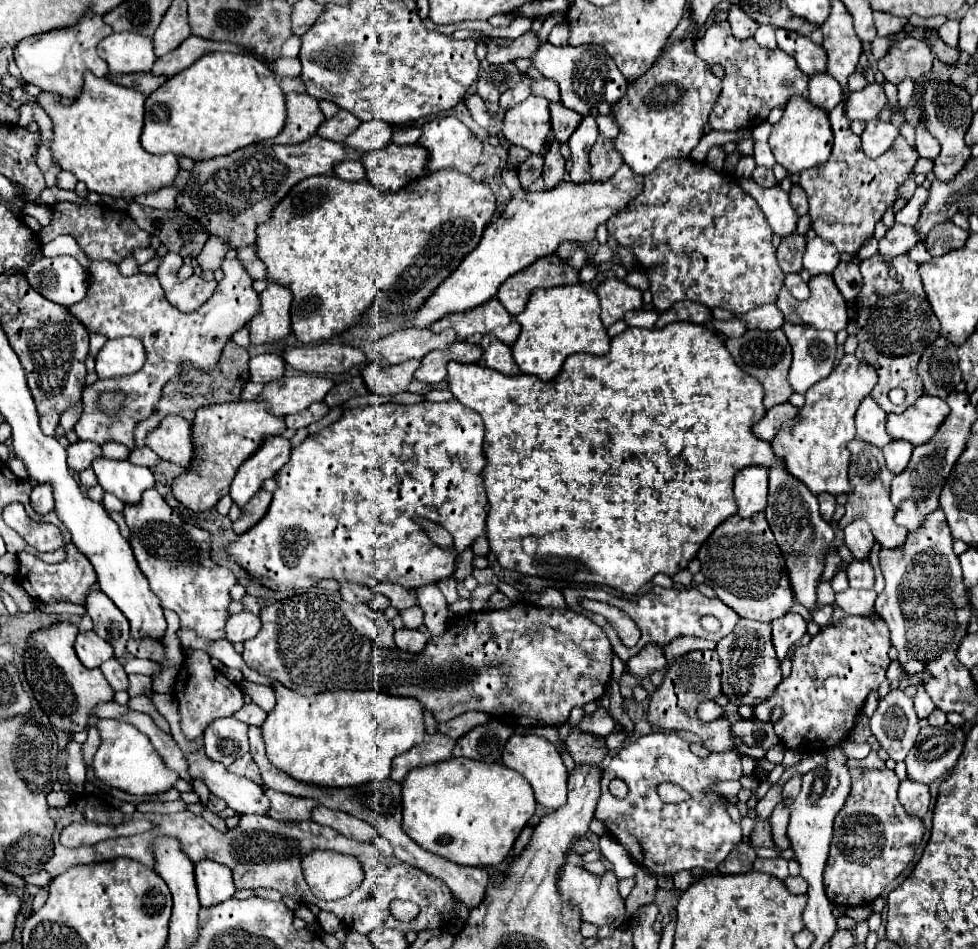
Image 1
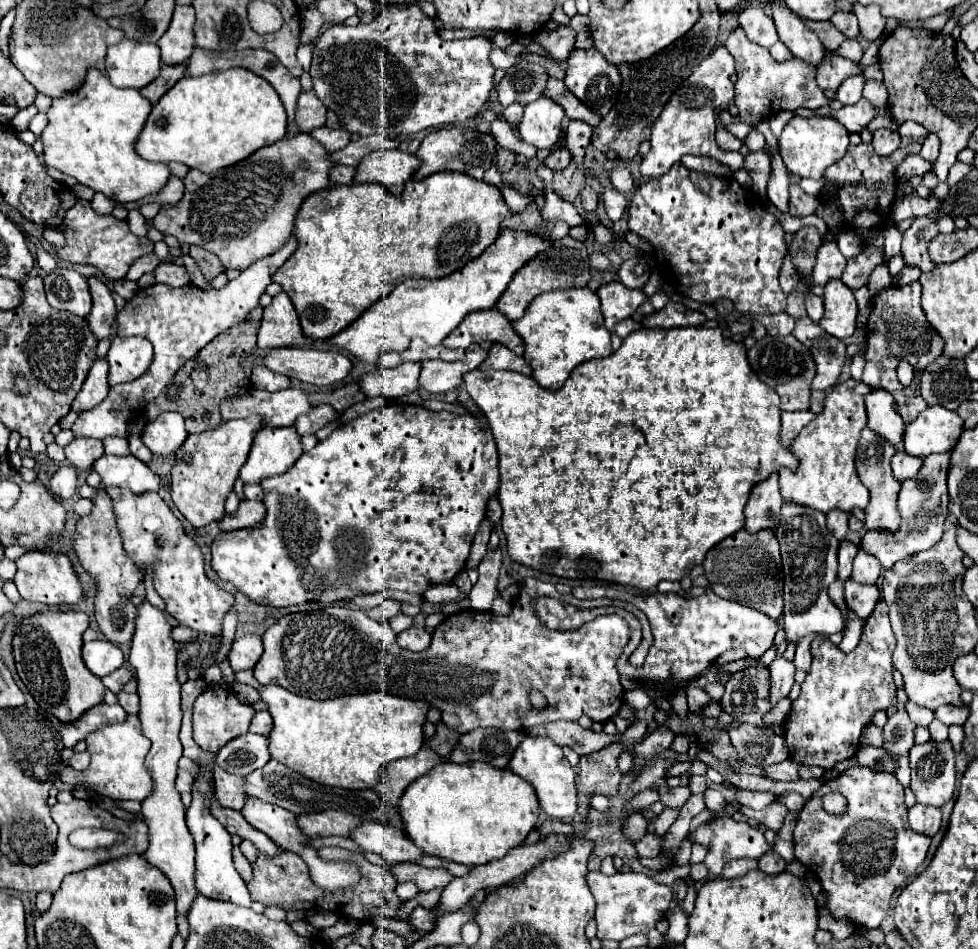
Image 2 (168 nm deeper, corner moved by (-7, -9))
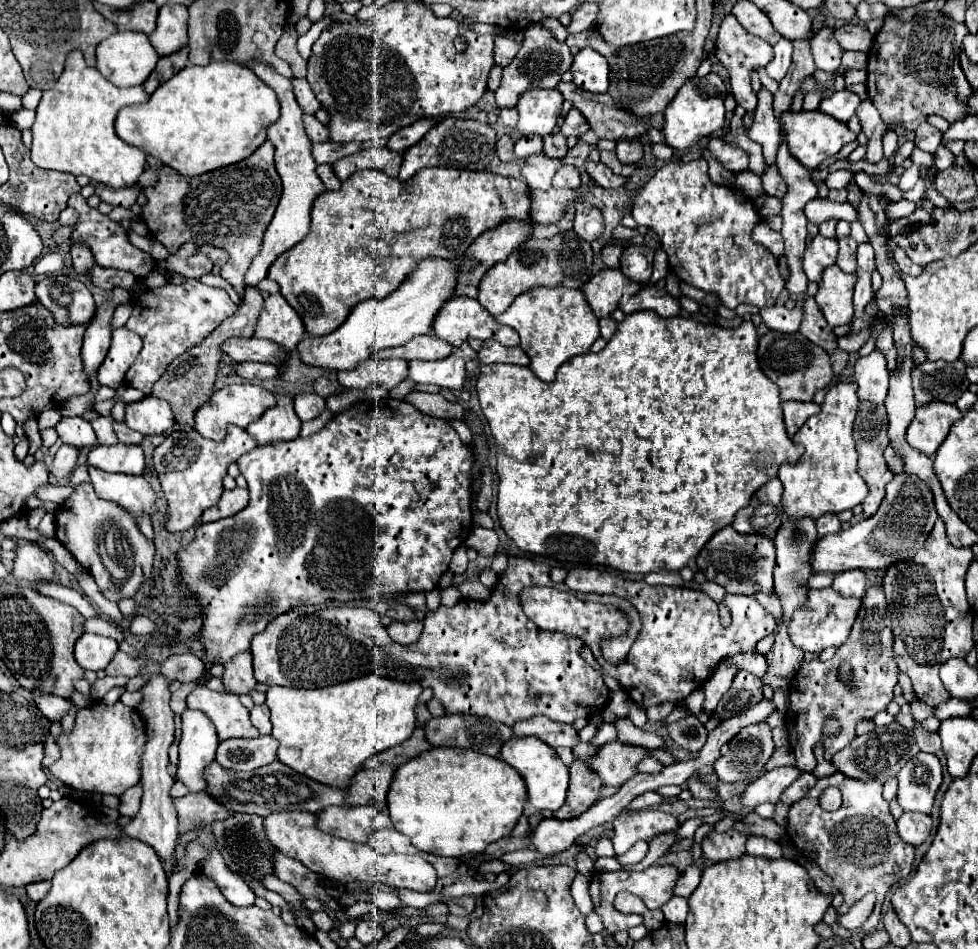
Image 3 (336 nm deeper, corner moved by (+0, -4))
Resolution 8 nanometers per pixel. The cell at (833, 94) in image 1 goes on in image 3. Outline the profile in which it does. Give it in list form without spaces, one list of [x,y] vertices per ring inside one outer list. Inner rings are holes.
[[[823,27],[813,39],[811,39],[811,51],[815,57],[817,69],[823,69],[827,73],[833,73],[841,65],[841,57],[845,49],[841,49],[839,41],[833,37],[831,27]]]

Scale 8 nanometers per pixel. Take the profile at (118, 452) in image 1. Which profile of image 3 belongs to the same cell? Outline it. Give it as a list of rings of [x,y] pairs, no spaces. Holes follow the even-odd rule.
[[[99,415],[97,419],[91,421],[91,425],[93,425],[95,433],[97,433],[97,443],[99,445],[115,445],[119,441],[115,431],[113,431],[113,425],[111,425],[111,421],[107,417]]]

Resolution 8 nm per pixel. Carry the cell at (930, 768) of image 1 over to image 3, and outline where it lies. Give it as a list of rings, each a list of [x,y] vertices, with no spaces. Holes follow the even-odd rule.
[[[919,753],[917,759],[909,761],[901,773],[899,773],[899,789],[897,789],[897,801],[903,811],[919,811],[919,813],[931,813],[935,793],[943,781],[943,767],[939,759],[933,753]]]

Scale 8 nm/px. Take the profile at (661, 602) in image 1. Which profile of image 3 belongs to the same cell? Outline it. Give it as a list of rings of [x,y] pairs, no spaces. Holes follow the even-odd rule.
[[[575,567],[569,571],[565,583],[573,591],[617,595],[627,599],[641,615],[641,631],[623,663],[611,665],[597,653],[597,663],[619,681],[629,699],[647,709],[663,703],[683,703],[695,689],[701,689],[703,681],[715,667],[737,653],[753,653],[755,645],[773,633],[775,617],[767,613],[755,597],[727,595],[723,605],[731,613],[731,623],[721,625],[719,603],[715,603],[703,591],[689,587],[651,587],[645,581],[633,581],[617,577],[613,573],[595,567]]]

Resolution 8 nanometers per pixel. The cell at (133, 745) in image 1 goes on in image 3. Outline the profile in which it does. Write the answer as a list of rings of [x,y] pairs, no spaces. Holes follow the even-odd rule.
[[[117,701],[115,705],[93,703],[77,711],[71,733],[61,731],[57,737],[61,749],[59,761],[49,767],[49,773],[71,789],[121,795],[141,779],[141,749],[145,747],[145,723],[137,709]]]

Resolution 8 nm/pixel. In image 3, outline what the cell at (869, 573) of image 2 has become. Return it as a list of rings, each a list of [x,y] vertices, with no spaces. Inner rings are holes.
[[[853,569],[853,571],[845,571],[845,573],[839,573],[835,579],[833,579],[833,585],[831,585],[837,593],[845,595],[845,597],[857,597],[861,599],[865,595],[865,575],[863,571],[859,569]]]

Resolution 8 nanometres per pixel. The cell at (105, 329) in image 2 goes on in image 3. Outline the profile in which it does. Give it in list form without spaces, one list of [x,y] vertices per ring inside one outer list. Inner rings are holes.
[[[73,243],[71,245],[71,257],[73,257],[73,269],[77,273],[87,273],[95,263],[91,249],[85,243]]]

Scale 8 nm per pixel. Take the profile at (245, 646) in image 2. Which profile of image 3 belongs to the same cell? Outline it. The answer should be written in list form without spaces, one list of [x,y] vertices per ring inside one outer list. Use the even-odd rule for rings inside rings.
[[[239,653],[231,663],[225,665],[225,675],[221,677],[223,687],[227,693],[243,695],[251,693],[257,687],[257,679],[253,677],[253,665],[251,665],[251,653]]]

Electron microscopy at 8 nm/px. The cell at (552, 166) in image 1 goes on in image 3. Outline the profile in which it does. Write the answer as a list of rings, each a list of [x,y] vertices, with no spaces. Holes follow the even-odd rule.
[[[551,133],[549,137],[543,139],[543,151],[549,155],[549,157],[557,157],[557,159],[563,159],[565,153],[569,151],[567,149],[567,139],[563,133]]]

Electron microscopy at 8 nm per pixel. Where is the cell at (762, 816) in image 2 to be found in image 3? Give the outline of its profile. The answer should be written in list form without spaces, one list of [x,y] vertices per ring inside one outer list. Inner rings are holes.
[[[775,767],[771,771],[767,771],[763,777],[759,777],[757,781],[753,781],[751,785],[745,787],[743,795],[741,795],[741,801],[743,805],[747,805],[749,809],[765,803],[765,801],[773,801],[777,803],[779,801],[779,795],[783,793],[785,787],[789,787],[795,779],[801,777],[801,769],[797,767]]]

